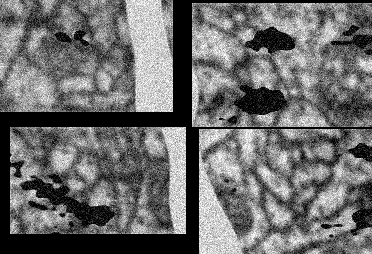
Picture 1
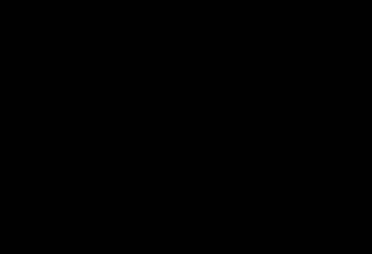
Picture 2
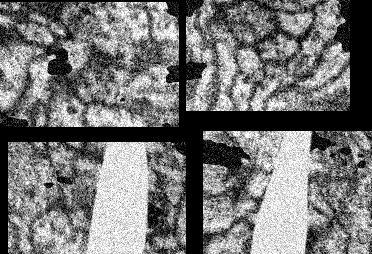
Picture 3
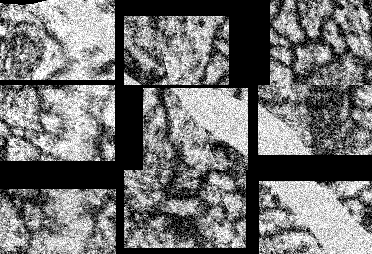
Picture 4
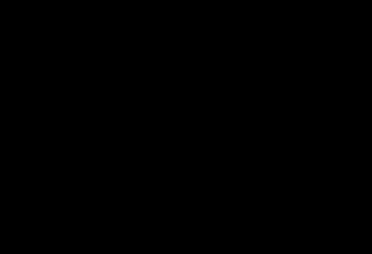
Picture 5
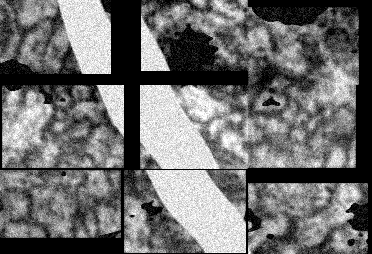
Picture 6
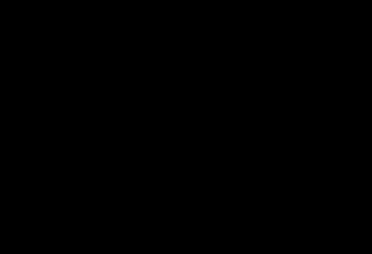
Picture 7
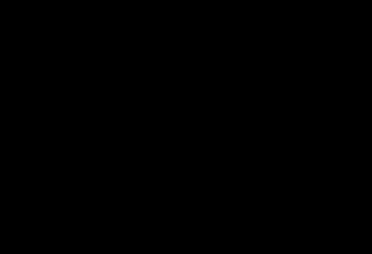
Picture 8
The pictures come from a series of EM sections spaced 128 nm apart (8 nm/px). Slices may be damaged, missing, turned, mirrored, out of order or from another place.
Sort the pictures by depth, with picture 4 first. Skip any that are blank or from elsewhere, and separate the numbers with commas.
4, 6, 1, 3

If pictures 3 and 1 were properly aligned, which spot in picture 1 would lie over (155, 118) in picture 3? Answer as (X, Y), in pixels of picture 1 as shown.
(350, 117)

